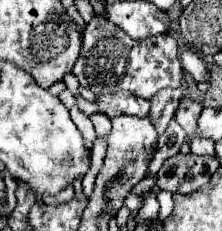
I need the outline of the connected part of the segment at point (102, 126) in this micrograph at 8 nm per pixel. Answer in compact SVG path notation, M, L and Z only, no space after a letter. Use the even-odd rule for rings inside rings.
M98 112L98 114L92 114L90 116L94 128L96 128L96 134L98 136L106 136L110 132L110 118L104 114L104 112Z

